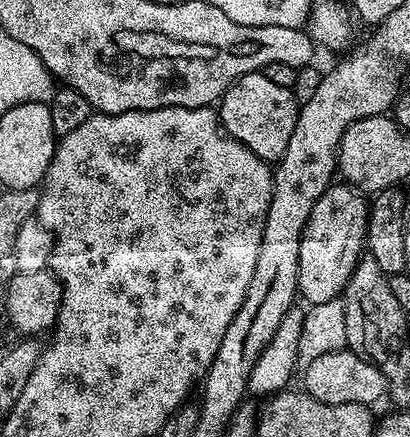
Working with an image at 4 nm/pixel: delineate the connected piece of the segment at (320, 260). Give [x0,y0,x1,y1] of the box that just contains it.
[297,182,368,305]

